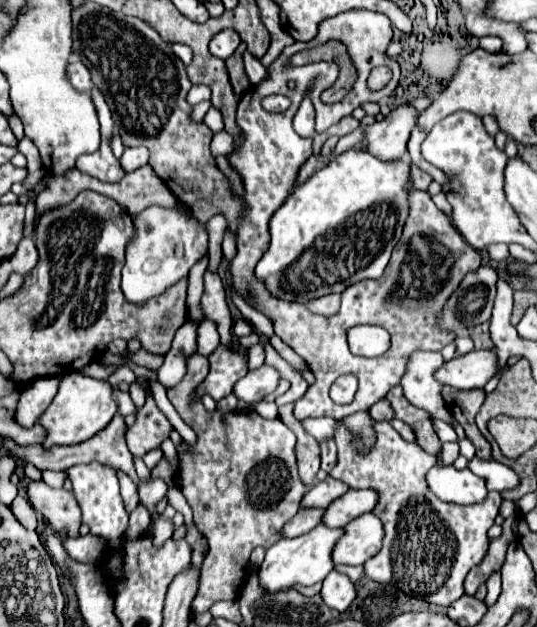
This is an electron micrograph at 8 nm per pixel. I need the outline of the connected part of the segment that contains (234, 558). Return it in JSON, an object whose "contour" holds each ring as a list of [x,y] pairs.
{"contour":[[[195,353],[187,359],[187,375],[183,377],[183,381],[171,389],[167,389],[167,397],[169,401],[173,403],[173,407],[177,409],[177,413],[181,415],[181,419],[197,433],[197,443],[195,445],[189,445],[187,441],[183,441],[181,445],[177,445],[177,457],[179,457],[179,479],[181,479],[181,491],[189,503],[189,507],[193,509],[193,521],[195,521],[195,527],[199,529],[199,533],[207,539],[207,545],[209,545],[209,551],[207,551],[207,557],[203,561],[203,567],[201,567],[201,583],[199,583],[199,593],[193,601],[193,611],[205,611],[209,609],[215,601],[235,601],[237,595],[239,595],[239,589],[241,589],[241,583],[243,583],[243,577],[245,577],[245,569],[249,565],[249,555],[255,547],[271,547],[273,543],[277,543],[279,539],[283,539],[283,525],[299,511],[299,505],[301,505],[301,499],[303,499],[303,493],[307,489],[303,489],[303,483],[299,481],[299,475],[295,471],[295,435],[293,431],[281,421],[281,419],[263,419],[259,413],[237,413],[237,411],[231,411],[231,413],[219,413],[219,411],[207,411],[203,407],[203,403],[195,401],[193,395],[195,395],[195,389],[197,385],[207,377],[209,373],[209,361]]]}

